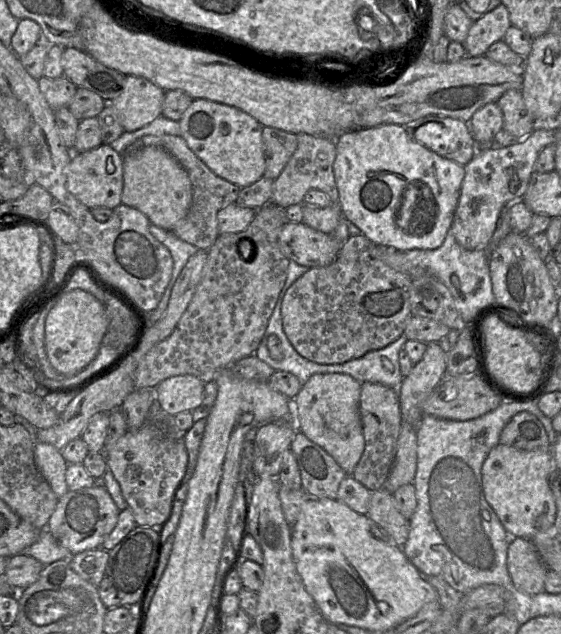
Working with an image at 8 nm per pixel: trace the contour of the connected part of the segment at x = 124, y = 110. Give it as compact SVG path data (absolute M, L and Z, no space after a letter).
M126 76L122 93L113 101L105 101L112 105L120 119L125 132L136 131L162 115L165 91L148 79Z

